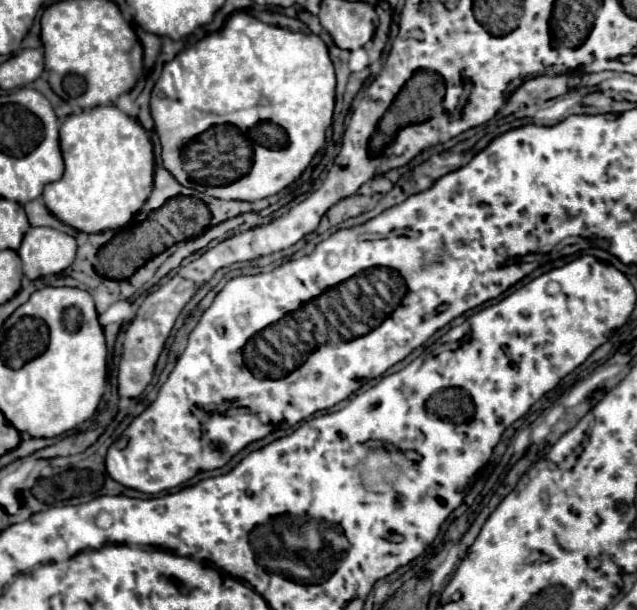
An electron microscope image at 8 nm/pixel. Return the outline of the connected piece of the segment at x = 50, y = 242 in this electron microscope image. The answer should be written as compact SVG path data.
M30 227L18 255L28 279L54 275L72 265L76 257L76 239L52 227Z

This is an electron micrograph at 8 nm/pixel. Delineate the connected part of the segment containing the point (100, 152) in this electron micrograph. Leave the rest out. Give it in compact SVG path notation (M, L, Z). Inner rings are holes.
M100 105L100 107L84 109L78 115L68 115L60 127L60 149L66 165L64 175L60 181L48 183L42 195L46 207L62 223L84 233L120 229L138 213L138 209L148 199L152 191L152 177L154 177L152 143L144 127L136 119L122 113L116 105Z

